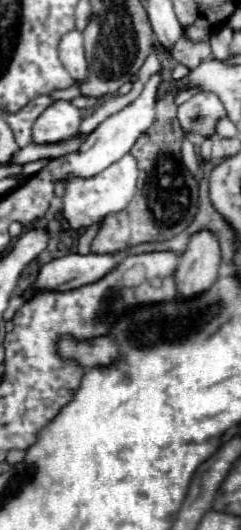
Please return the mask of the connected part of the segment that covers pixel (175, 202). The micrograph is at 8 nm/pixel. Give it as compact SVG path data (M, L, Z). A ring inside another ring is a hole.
M174 90L158 100L154 126L150 126L148 132L144 132L132 146L130 154L136 158L140 168L138 192L122 212L114 212L102 220L100 232L92 240L94 254L114 254L142 242L168 240L180 234L192 222L198 208L198 180L182 162L184 132L176 118L178 94L180 92Z

